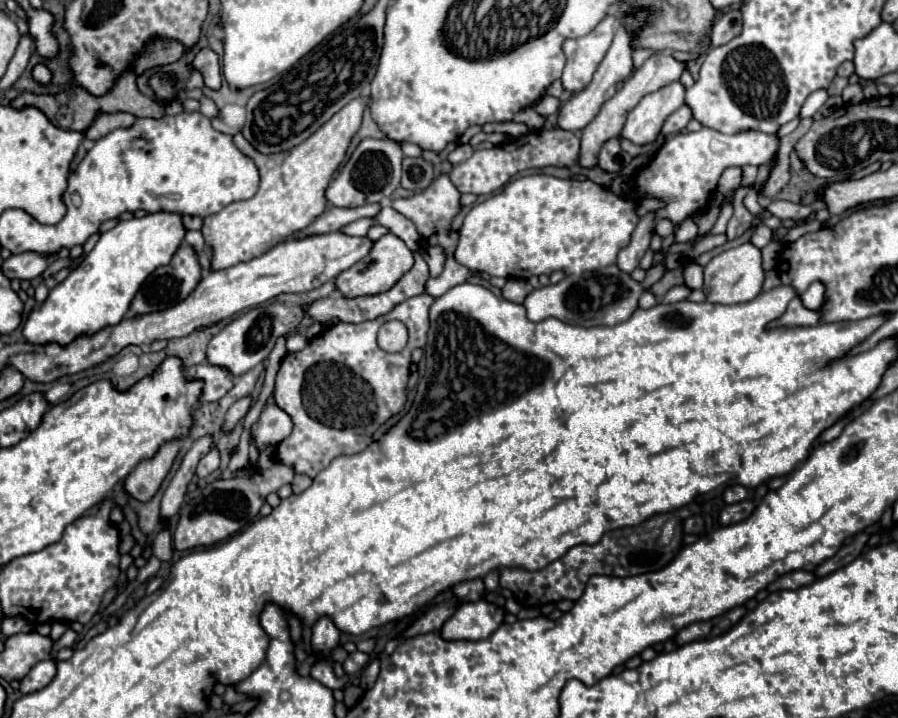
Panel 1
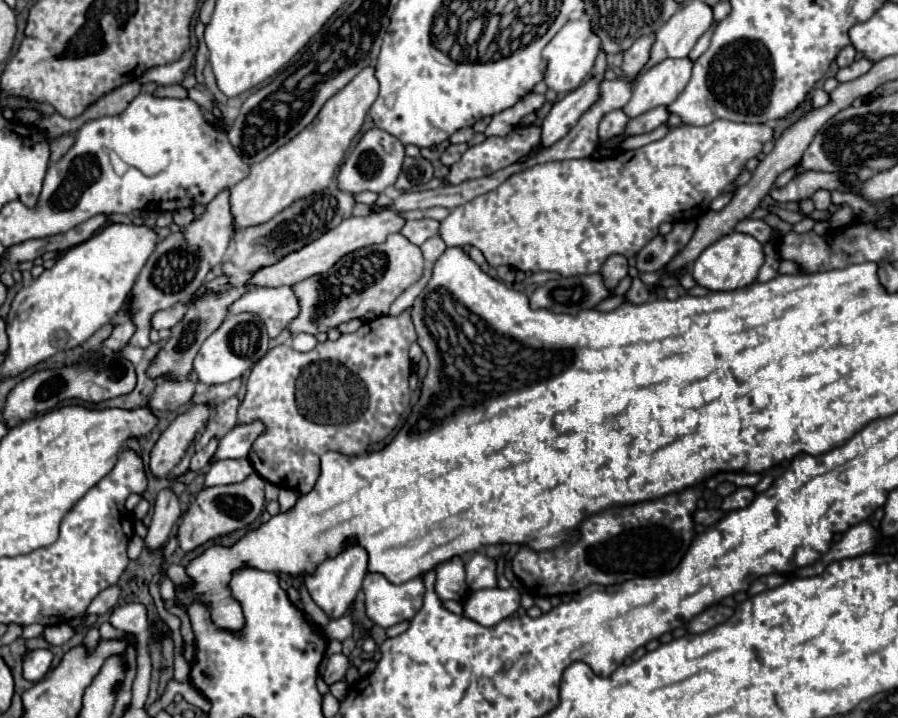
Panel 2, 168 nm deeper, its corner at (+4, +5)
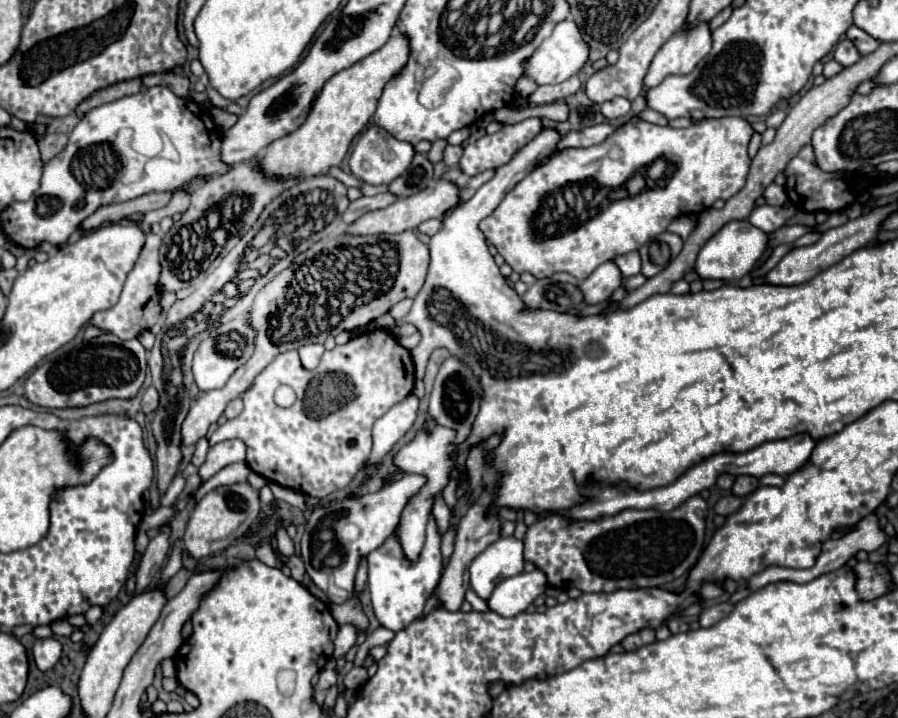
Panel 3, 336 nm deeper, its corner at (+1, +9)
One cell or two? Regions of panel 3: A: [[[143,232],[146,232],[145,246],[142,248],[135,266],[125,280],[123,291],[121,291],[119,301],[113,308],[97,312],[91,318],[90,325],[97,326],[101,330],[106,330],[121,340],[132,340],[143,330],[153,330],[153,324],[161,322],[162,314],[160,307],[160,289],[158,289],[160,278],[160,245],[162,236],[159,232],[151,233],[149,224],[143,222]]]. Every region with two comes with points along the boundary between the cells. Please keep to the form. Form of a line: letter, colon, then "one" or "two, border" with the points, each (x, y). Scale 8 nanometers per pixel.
A: one

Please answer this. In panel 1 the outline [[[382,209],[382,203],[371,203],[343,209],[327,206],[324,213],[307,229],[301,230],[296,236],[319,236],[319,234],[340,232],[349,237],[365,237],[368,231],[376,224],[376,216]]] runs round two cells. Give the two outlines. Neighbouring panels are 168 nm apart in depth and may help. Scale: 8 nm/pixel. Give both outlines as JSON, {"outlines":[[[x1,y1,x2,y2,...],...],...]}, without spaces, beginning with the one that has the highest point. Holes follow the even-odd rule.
{"outlines":[[[371,203,368,205,361,205,360,207,353,207,351,209,343,209,335,206,327,206,324,213,310,225,307,229,301,230,296,236,299,238,304,236,319,236,319,234,339,232,344,225,352,224,353,221,359,219,374,219,380,213,382,203]],[[359,219,359,221,353,221,352,224,344,225,339,230,340,233,347,234,349,237,365,237,368,231,376,224,374,219]]]}

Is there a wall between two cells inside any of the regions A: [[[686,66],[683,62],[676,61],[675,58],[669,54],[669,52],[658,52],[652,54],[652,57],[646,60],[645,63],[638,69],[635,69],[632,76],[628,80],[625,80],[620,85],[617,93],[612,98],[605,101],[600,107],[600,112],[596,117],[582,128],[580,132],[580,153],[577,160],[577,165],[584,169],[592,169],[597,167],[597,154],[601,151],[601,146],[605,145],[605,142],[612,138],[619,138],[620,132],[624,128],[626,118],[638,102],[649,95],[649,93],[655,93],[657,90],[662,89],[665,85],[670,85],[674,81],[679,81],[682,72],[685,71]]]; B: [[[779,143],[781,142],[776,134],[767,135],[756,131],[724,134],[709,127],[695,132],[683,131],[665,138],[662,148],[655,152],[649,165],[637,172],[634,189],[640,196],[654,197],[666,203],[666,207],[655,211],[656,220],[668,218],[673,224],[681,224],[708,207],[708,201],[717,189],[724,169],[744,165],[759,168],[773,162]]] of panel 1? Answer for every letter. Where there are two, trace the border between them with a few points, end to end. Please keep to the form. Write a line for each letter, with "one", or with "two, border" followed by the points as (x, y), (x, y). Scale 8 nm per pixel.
A: one
B: one

